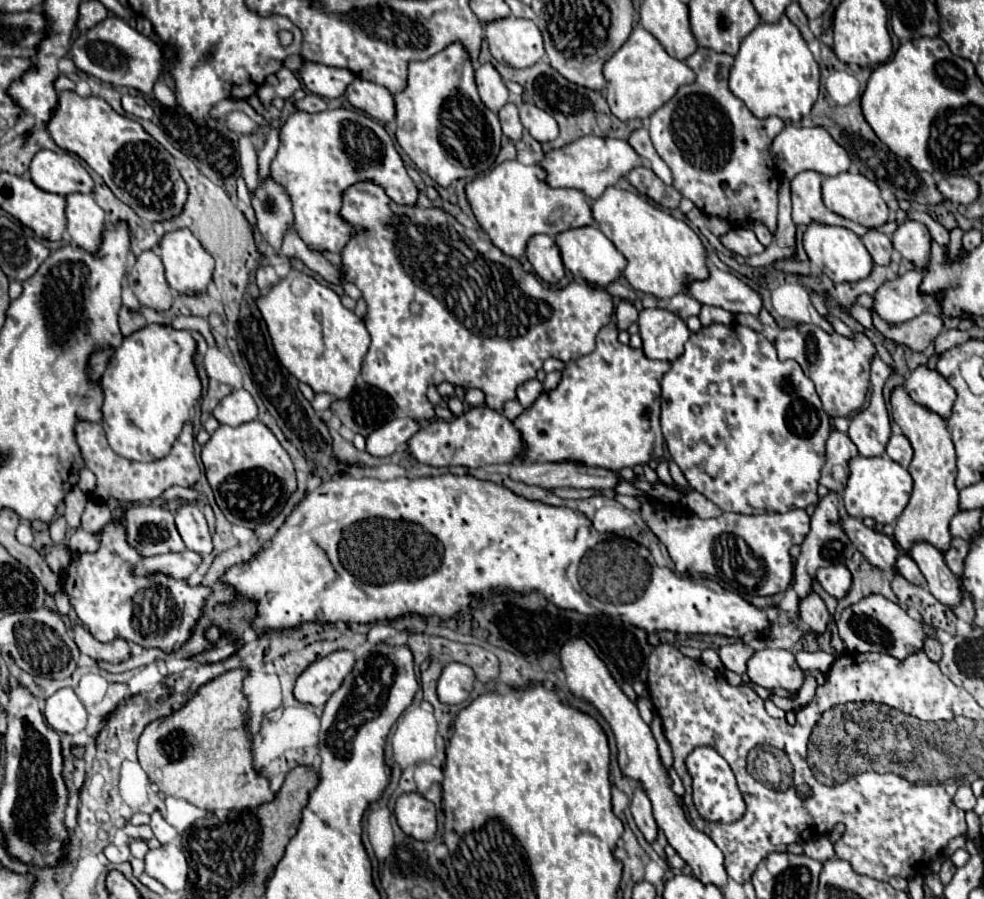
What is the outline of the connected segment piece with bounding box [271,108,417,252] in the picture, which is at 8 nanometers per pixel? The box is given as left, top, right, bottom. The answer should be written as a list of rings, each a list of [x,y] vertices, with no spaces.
[[[345,108],[337,110],[325,110],[319,114],[309,114],[303,110],[295,110],[285,126],[281,128],[281,146],[277,152],[277,158],[273,160],[271,176],[281,182],[291,200],[293,200],[293,212],[295,212],[295,232],[301,236],[301,240],[313,248],[313,250],[331,250],[331,252],[341,252],[341,248],[347,244],[349,236],[353,234],[353,228],[337,216],[341,208],[341,192],[349,186],[355,184],[357,180],[377,180],[385,188],[385,192],[397,202],[397,204],[415,204],[417,202],[417,186],[405,172],[405,166],[393,146],[393,140],[385,132],[385,128],[373,120],[367,118],[365,114],[351,112]]]

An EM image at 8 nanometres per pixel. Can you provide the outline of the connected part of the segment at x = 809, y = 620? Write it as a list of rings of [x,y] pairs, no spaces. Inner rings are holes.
[[[811,592],[805,598],[799,600],[799,618],[813,630],[813,632],[823,632],[831,620],[829,610],[825,602],[821,600],[819,594]]]

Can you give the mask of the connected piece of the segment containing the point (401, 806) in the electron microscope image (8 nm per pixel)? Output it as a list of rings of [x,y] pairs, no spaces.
[[[419,792],[401,794],[395,804],[395,816],[401,830],[415,840],[433,840],[437,832],[435,804]]]

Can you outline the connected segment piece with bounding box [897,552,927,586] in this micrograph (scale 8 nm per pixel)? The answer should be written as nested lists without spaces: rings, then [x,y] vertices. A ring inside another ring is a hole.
[[[901,552],[901,554],[899,554],[899,558],[897,558],[897,572],[899,572],[905,580],[909,580],[911,584],[915,584],[915,586],[927,586],[927,580],[925,580],[923,572],[919,570],[917,562],[915,562],[907,552]]]

